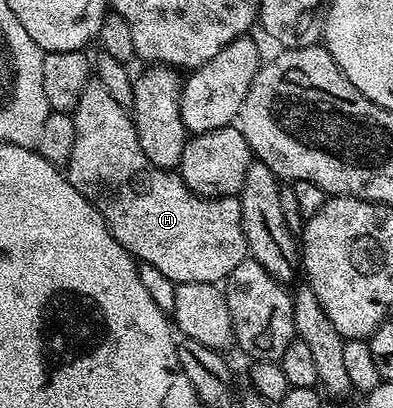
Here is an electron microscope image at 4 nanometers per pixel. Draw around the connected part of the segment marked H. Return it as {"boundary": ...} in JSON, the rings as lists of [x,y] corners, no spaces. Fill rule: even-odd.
{"boundary":[[[92,78],[85,86],[85,90],[81,90],[81,102],[77,102],[73,115],[75,118],[75,141],[73,142],[73,154],[65,165],[67,180],[99,211],[101,218],[105,218],[113,238],[117,238],[117,242],[121,242],[121,246],[125,246],[125,250],[130,256],[135,257],[136,261],[155,266],[175,285],[188,284],[189,282],[218,285],[220,282],[226,281],[229,274],[233,274],[233,269],[236,266],[241,266],[241,262],[248,259],[247,239],[243,229],[243,215],[241,214],[241,202],[238,195],[220,196],[218,198],[199,196],[193,190],[189,190],[189,186],[185,186],[183,177],[179,175],[178,171],[153,166],[153,162],[149,162],[149,158],[145,158],[145,154],[141,150],[141,142],[137,138],[132,113],[128,109],[122,108],[117,102],[113,102],[109,90],[105,90],[105,86],[101,86],[98,78]]]}

